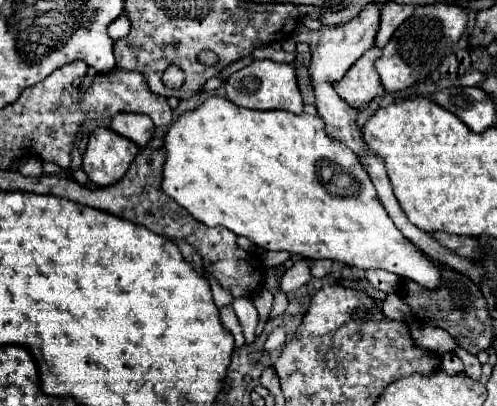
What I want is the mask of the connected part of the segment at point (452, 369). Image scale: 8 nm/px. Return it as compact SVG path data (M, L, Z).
M448 352L448 354L442 354L442 368L448 372L448 374L456 374L456 372L462 372L462 362L460 358L454 354L454 352Z

